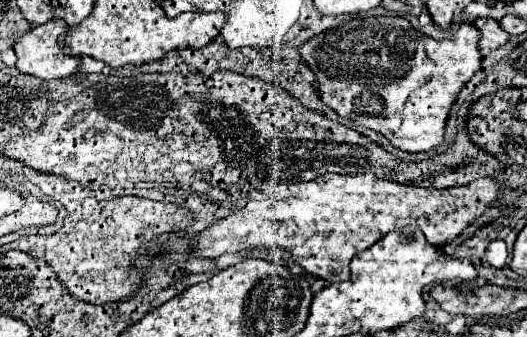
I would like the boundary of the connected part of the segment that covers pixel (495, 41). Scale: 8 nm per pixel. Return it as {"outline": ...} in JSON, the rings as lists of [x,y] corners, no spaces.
{"outline":[[[476,18],[474,20],[474,26],[482,32],[480,52],[484,56],[488,56],[496,48],[502,48],[510,40],[510,34],[504,32],[502,26],[500,26],[500,22],[494,20],[494,18]]]}

